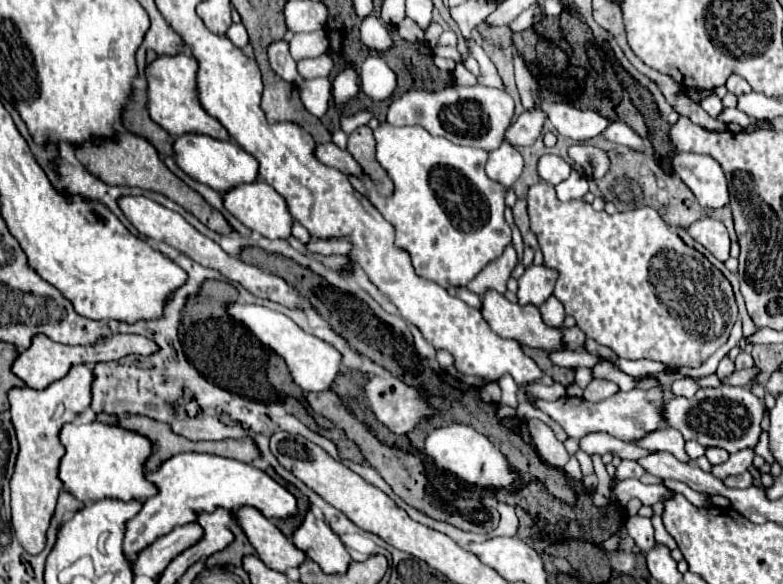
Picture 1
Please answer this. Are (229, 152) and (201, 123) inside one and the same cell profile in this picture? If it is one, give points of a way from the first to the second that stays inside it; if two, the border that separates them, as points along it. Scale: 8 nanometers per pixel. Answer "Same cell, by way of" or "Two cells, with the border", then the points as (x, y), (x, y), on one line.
Two cells, with the border (176, 137), (182, 136), (183, 134), (204, 134), (205, 136), (211, 136), (211, 138), (216, 138), (217, 140), (232, 141)

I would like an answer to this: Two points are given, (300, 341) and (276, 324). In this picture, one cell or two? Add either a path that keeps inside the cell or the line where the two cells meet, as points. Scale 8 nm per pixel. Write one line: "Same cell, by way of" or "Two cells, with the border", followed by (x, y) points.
Same cell, by way of (284, 337)

